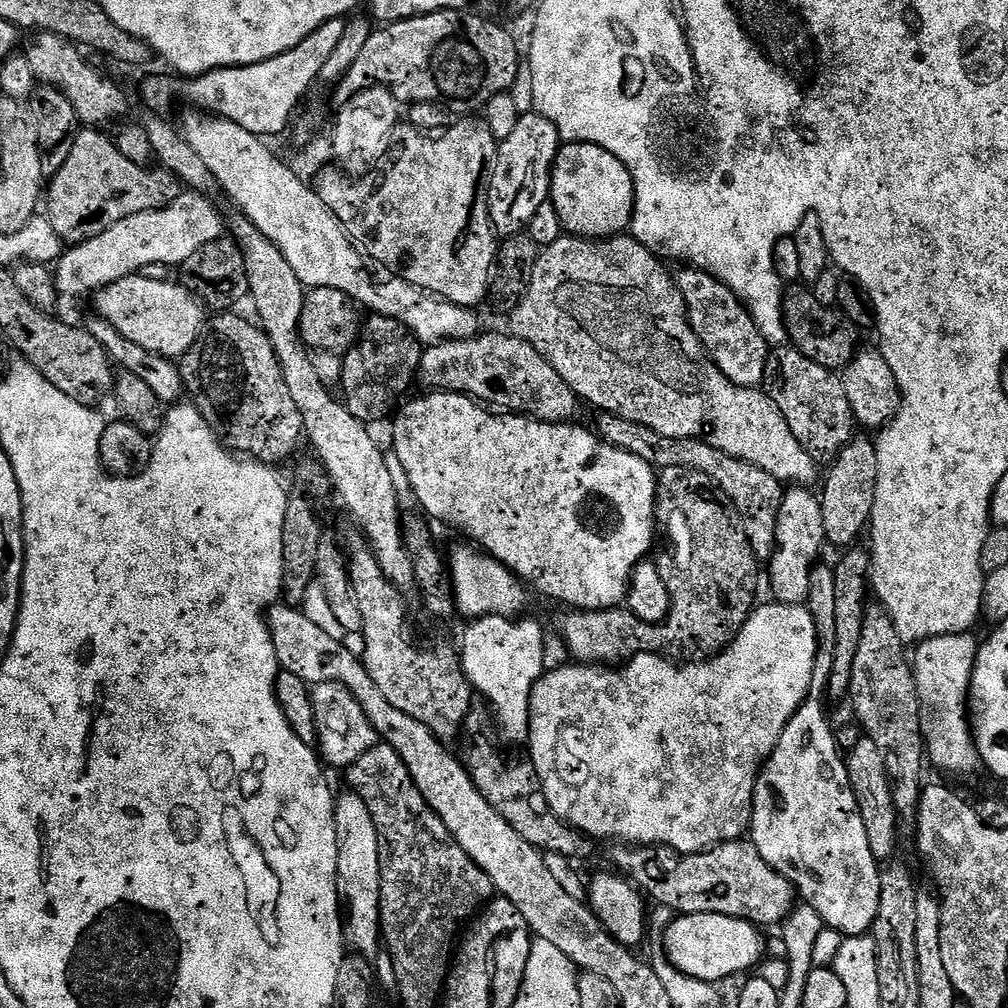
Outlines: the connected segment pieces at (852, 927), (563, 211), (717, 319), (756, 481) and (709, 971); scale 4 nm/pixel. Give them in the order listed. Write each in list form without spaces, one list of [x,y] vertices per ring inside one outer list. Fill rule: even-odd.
[[[824,562],[817,563],[810,574],[810,588],[808,590],[808,599],[806,607],[809,614],[814,618],[814,626],[816,627],[816,661],[814,662],[814,674],[812,681],[808,687],[809,698],[804,701],[804,704],[790,718],[790,722],[786,726],[786,730],[782,730],[782,738],[778,738],[778,746],[774,746],[774,750],[768,755],[763,768],[760,769],[760,775],[756,778],[756,785],[752,791],[752,823],[750,825],[750,843],[758,850],[758,854],[772,867],[778,874],[782,874],[787,880],[792,883],[795,895],[800,896],[801,901],[806,902],[807,907],[814,909],[820,916],[824,925],[829,929],[832,928],[836,932],[841,932],[841,937],[863,936],[871,933],[872,924],[876,921],[878,914],[878,894],[880,893],[880,874],[882,871],[881,865],[878,863],[876,856],[870,850],[870,838],[866,834],[866,826],[862,822],[862,814],[860,807],[856,801],[856,795],[852,789],[852,783],[848,777],[848,765],[845,757],[840,756],[840,748],[836,745],[836,736],[832,733],[832,724],[828,721],[828,716],[824,713],[824,704],[820,700],[815,700],[815,696],[824,696],[828,691],[828,679],[830,678],[830,670],[834,662],[834,574],[829,565],[824,565]]]
[[[568,142],[561,147],[560,153],[552,164],[552,186],[550,202],[558,210],[565,233],[579,236],[585,240],[607,240],[629,231],[632,222],[632,204],[636,201],[634,182],[630,170],[614,154],[602,150],[597,144],[577,144]]]
[[[691,266],[681,267],[674,281],[686,306],[688,324],[700,344],[716,364],[718,370],[739,388],[760,388],[764,383],[764,371],[768,361],[770,345],[762,338],[758,326],[744,307],[740,297],[708,272],[700,272]]]
[[[600,412],[597,417],[594,428],[601,440],[642,458],[646,463],[652,465],[653,469],[682,466],[704,473],[709,481],[723,493],[726,500],[726,495],[728,495],[729,501],[727,500],[727,503],[731,505],[738,517],[739,527],[743,531],[744,539],[748,541],[752,548],[753,556],[760,562],[771,560],[772,547],[776,544],[778,510],[782,506],[782,498],[785,494],[785,489],[780,481],[774,479],[770,474],[766,474],[758,466],[722,454],[717,448],[710,447],[709,444],[704,443],[699,438],[694,440],[668,440],[662,434],[658,434],[646,426],[631,424],[629,420],[609,412]]]
[[[726,914],[677,915],[664,932],[662,952],[684,975],[715,985],[715,980],[728,980],[760,960],[761,929],[748,920],[730,918]]]

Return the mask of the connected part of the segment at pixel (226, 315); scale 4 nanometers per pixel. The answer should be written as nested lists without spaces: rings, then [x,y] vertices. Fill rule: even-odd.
[[[232,310],[225,311],[207,321],[199,338],[190,346],[190,350],[179,361],[180,376],[191,403],[216,433],[217,440],[225,448],[236,454],[250,454],[251,459],[261,464],[277,466],[292,456],[292,451],[299,446],[304,436],[304,423],[294,406],[294,398],[290,398],[290,389],[286,386],[286,378],[280,369],[276,352],[272,348],[268,335],[261,332],[251,319],[243,320]]]

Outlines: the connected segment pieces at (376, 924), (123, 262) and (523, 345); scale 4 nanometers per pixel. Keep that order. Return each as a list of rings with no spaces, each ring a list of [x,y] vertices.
[[[345,791],[345,796],[337,795],[334,803],[334,826],[338,838],[338,866],[336,867],[336,897],[340,899],[340,927],[344,934],[344,943],[353,953],[361,957],[372,956],[376,944],[381,943],[380,935],[380,847],[378,830],[368,810],[368,804],[356,792]]]
[[[181,192],[164,208],[131,215],[108,227],[102,234],[71,245],[63,251],[52,272],[57,292],[63,297],[82,296],[95,293],[126,276],[151,269],[150,266],[178,268],[202,246],[223,237],[222,216],[210,199],[205,193]]]
[[[486,332],[465,340],[443,340],[441,344],[425,347],[420,357],[419,383],[424,383],[423,387],[428,390],[459,392],[462,396],[472,397],[481,405],[521,416],[531,416],[534,420],[545,420],[548,424],[571,421],[576,412],[578,397],[560,377],[558,370],[554,370],[554,366],[550,366],[550,362],[546,362],[546,358],[538,354],[534,346],[530,346],[530,342],[519,340],[511,334],[503,336],[500,332]]]

